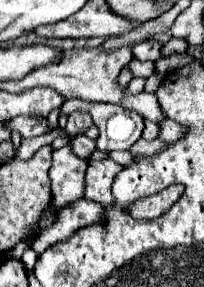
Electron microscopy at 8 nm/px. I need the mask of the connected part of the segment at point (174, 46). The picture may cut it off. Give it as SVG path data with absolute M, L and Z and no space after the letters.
M172 37L172 39L162 47L162 55L168 57L168 55L172 55L172 53L186 53L186 47L188 47L188 43L186 43L184 39Z

